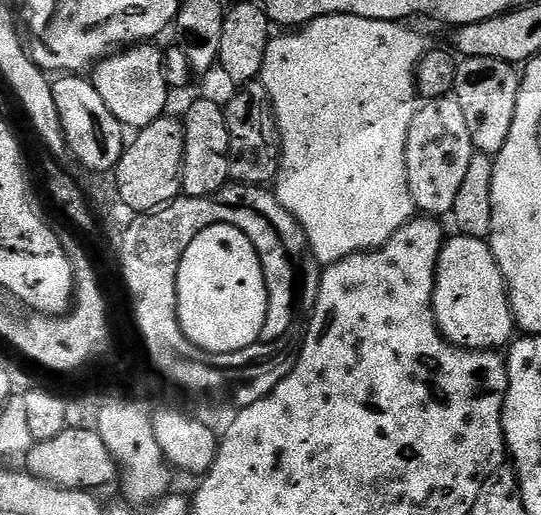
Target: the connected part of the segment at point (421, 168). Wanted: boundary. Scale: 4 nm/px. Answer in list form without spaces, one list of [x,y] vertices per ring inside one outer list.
[[[456,98],[421,102],[416,108],[416,116],[410,121],[406,137],[406,177],[415,210],[428,217],[451,216],[454,197],[458,197],[458,189],[466,178],[473,154],[470,129],[466,129],[466,116]]]

